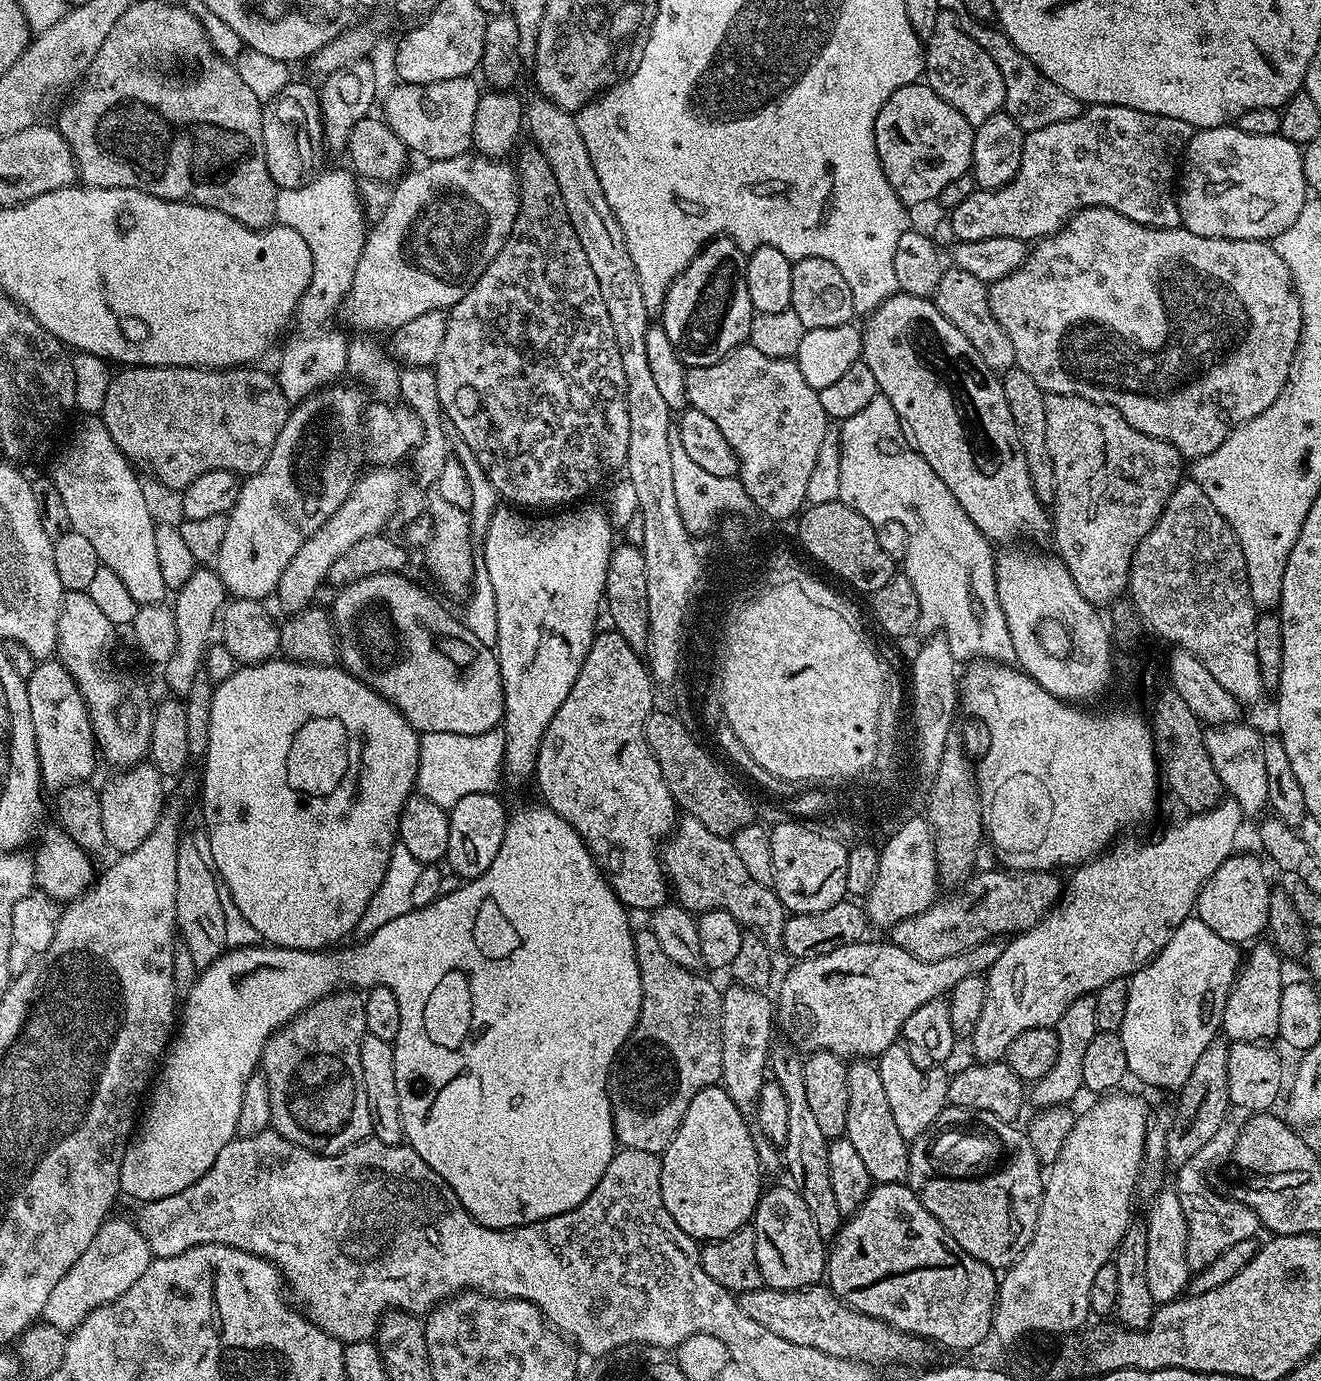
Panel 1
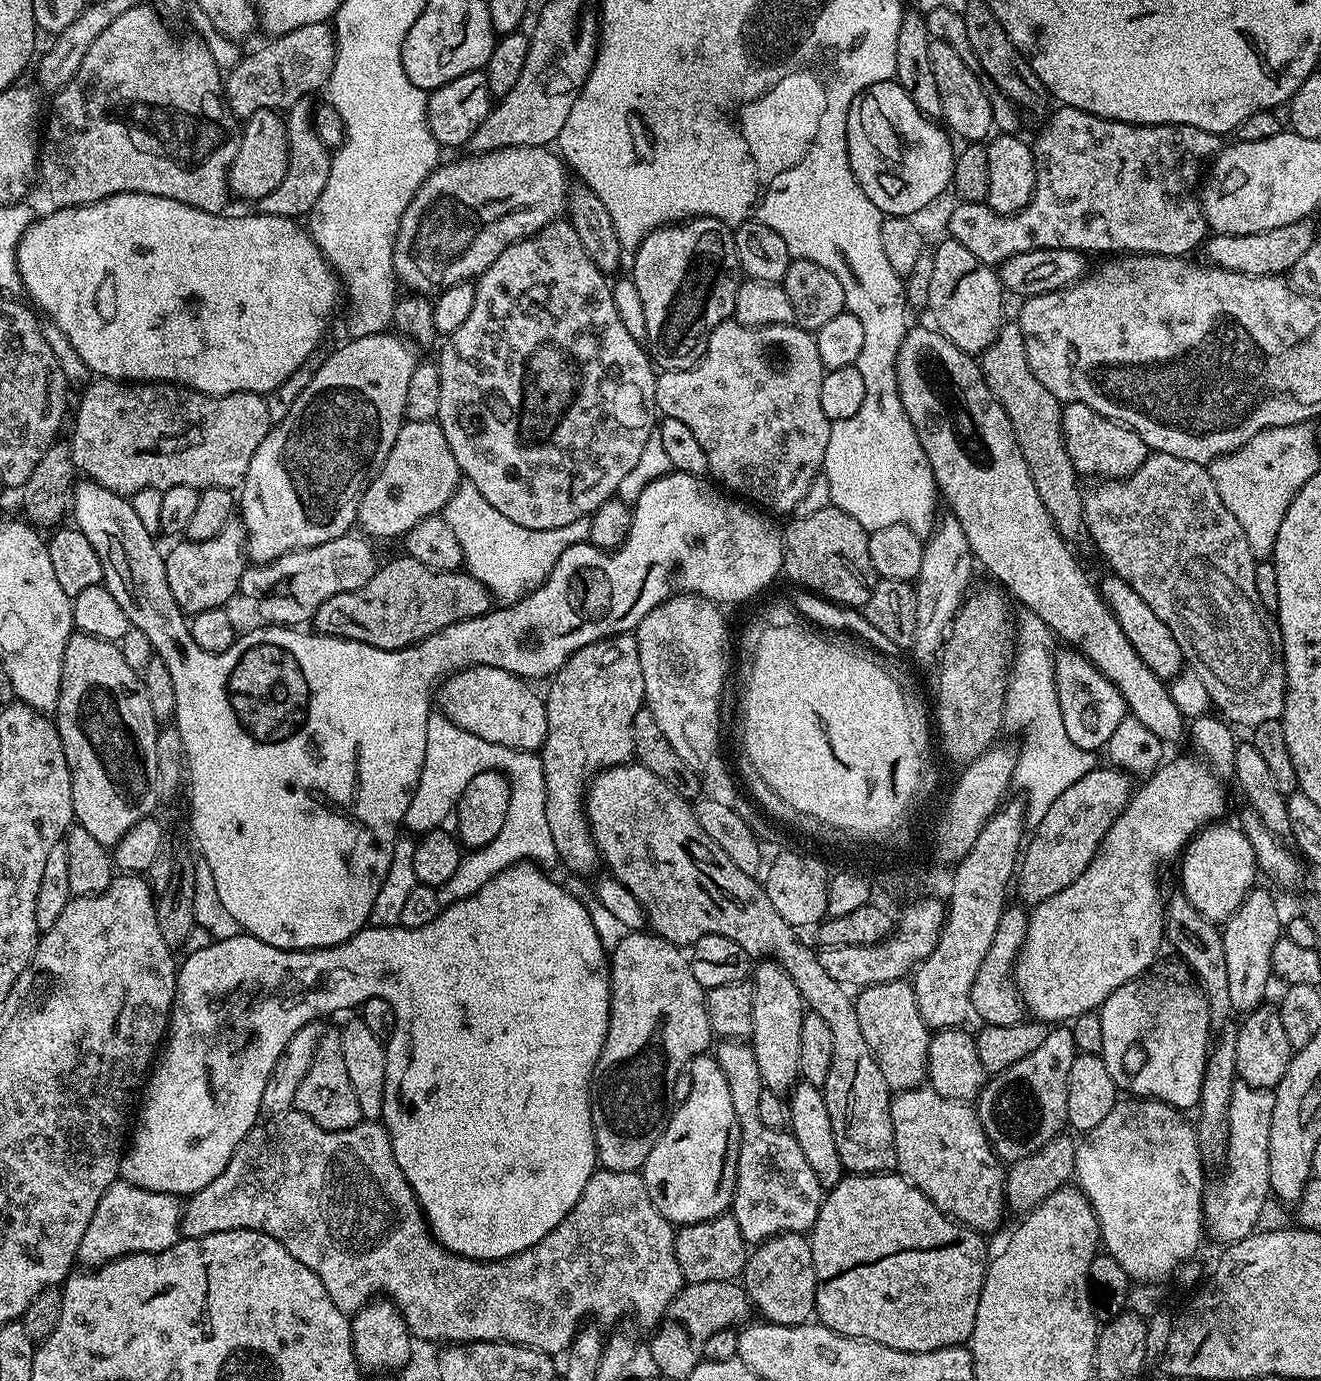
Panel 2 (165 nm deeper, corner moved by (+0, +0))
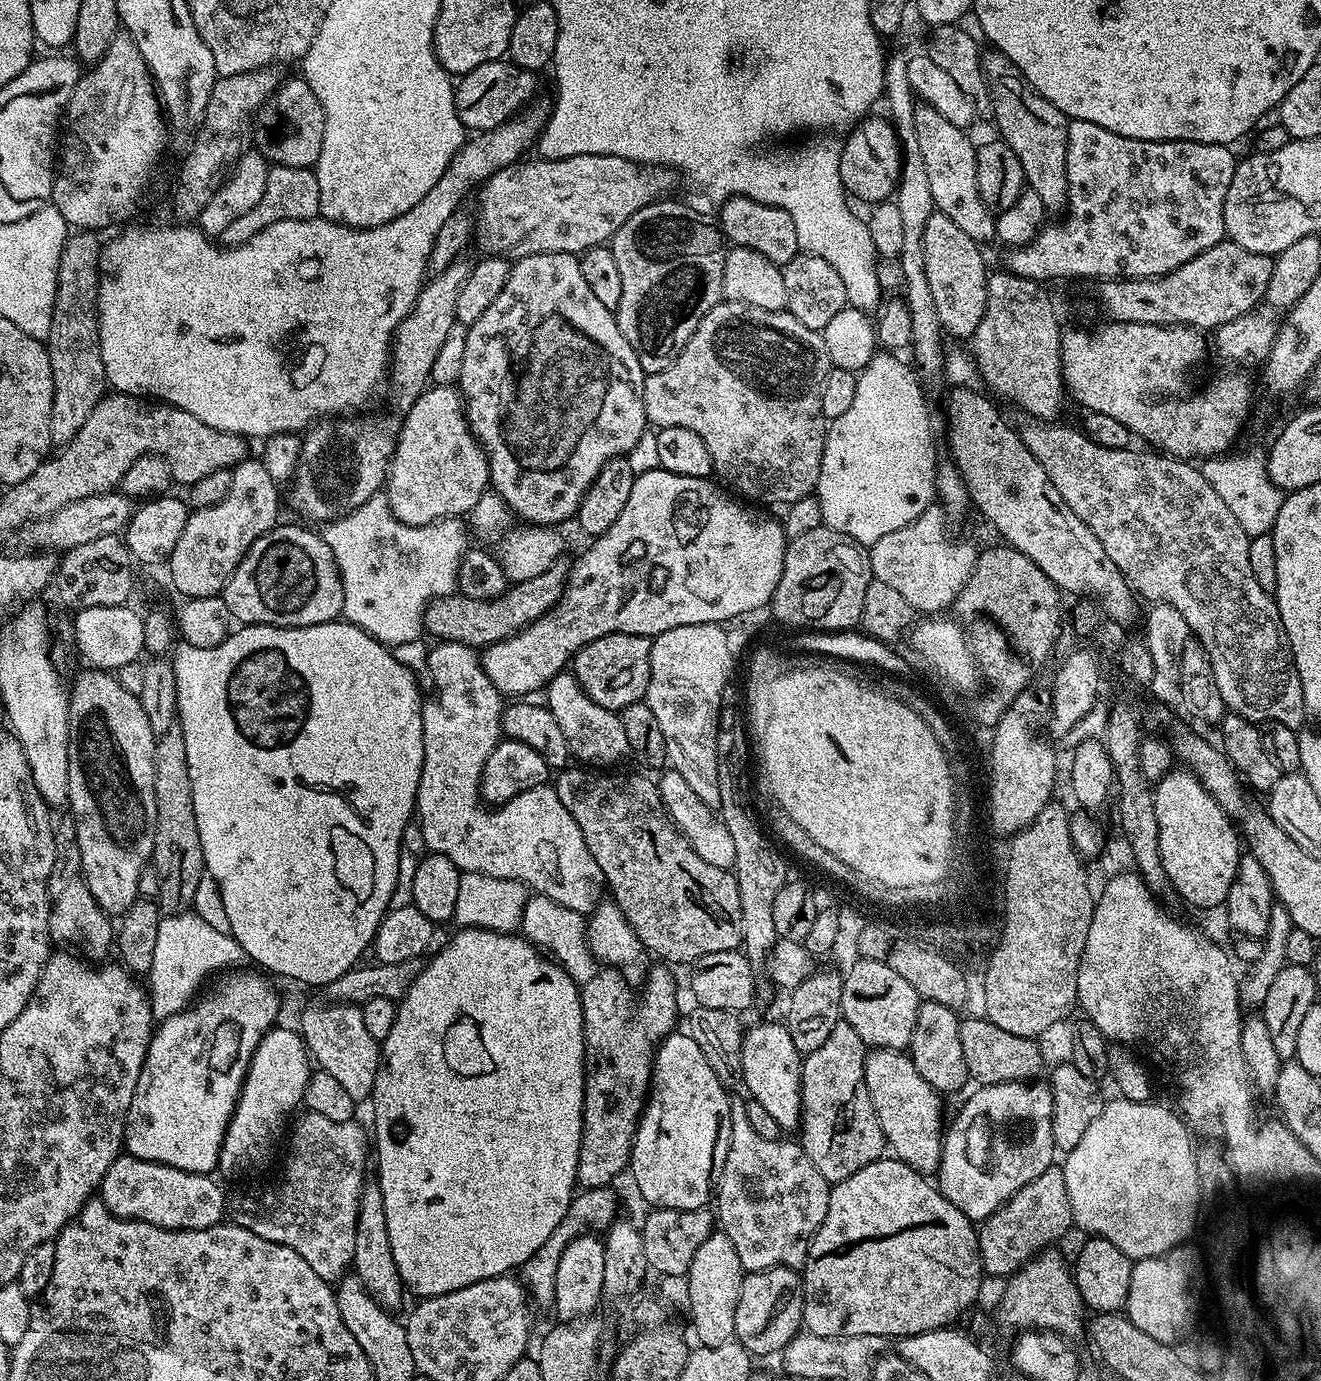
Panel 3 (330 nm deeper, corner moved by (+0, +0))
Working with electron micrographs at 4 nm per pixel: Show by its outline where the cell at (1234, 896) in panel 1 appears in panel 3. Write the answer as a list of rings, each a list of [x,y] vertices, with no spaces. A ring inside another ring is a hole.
[[[1169,770],[1165,772],[1162,779],[1155,781],[1154,791],[1152,792],[1152,806],[1156,821],[1158,822],[1158,850],[1162,854],[1162,868],[1166,870],[1166,878],[1170,888],[1173,888],[1182,899],[1188,904],[1193,904],[1196,908],[1216,908],[1225,903],[1230,894],[1230,886],[1236,877],[1237,864],[1242,855],[1242,837],[1238,831],[1237,825],[1231,816],[1227,816],[1222,810],[1222,806],[1218,806],[1218,802],[1214,802],[1214,798],[1202,786],[1202,782],[1198,782],[1198,778],[1194,773],[1187,770]]]

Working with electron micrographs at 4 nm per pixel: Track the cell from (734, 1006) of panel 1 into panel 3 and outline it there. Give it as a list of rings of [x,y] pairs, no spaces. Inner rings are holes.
[[[733,1099],[731,1105],[730,1146],[726,1150],[726,1162],[714,1184],[714,1216],[719,1231],[724,1232],[730,1242],[734,1242],[734,1250],[738,1250],[738,1262],[745,1273],[771,1268],[803,1269],[812,1235],[826,1218],[829,1182],[822,1178],[822,1174],[818,1174],[818,1170],[814,1170],[814,1162],[806,1158],[803,1148],[795,1139],[762,1138],[762,1134],[750,1127],[745,1101]]]

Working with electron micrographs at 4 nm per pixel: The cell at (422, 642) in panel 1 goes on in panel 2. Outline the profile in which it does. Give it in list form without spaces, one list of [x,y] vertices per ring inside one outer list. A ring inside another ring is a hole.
[[[479,664],[473,668],[461,668],[453,671],[443,681],[438,692],[438,708],[440,704],[439,711],[448,716],[450,722],[454,722],[459,728],[470,734],[478,734],[478,738],[486,738],[486,742],[494,742],[498,746],[508,746],[522,752],[539,753],[540,749],[544,747],[548,723],[544,705],[545,697],[541,693],[539,696],[532,688],[535,687],[529,681],[522,680],[506,670]]]

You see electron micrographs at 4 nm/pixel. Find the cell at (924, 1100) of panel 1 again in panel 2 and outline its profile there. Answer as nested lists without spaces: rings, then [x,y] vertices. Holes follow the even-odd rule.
[[[907,979],[882,982],[869,988],[859,989],[855,993],[854,999],[858,1014],[858,1027],[862,1030],[862,1038],[866,1038],[866,1046],[870,1046],[872,1056],[878,1062],[878,1070],[882,1070],[882,1078],[886,1078],[889,1089],[907,1090],[921,1087],[928,1074],[930,1029],[918,1010],[918,998],[911,983]]]

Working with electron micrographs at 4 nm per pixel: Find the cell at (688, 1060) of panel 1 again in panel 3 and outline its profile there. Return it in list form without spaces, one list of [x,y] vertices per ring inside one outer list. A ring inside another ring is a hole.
[[[659,966],[648,976],[640,1001],[632,1001],[632,992],[624,981],[623,971],[605,967],[580,988],[580,1005],[584,1023],[584,1125],[578,1150],[576,1183],[581,1189],[606,1188],[620,1171],[629,1167],[632,1158],[632,1139],[640,1116],[644,1112],[652,1086],[652,1059],[660,1041],[677,1027],[676,980],[669,969]]]

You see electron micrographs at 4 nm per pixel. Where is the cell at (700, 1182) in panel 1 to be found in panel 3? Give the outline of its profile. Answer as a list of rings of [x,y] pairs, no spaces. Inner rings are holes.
[[[673,1030],[660,1041],[656,1047],[656,1057],[652,1059],[652,1086],[644,1105],[644,1112],[640,1116],[640,1125],[636,1127],[636,1136],[632,1139],[632,1158],[630,1161],[630,1173],[636,1188],[640,1191],[642,1199],[652,1208],[673,1208],[674,1210],[698,1210],[705,1207],[714,1196],[714,1173],[719,1174],[726,1162],[726,1150],[730,1146],[730,1122],[732,1121],[732,1105],[729,1093],[724,1083],[714,1074],[710,1062],[706,1062],[706,1054],[702,1054],[702,1046],[694,1042],[687,1031]]]

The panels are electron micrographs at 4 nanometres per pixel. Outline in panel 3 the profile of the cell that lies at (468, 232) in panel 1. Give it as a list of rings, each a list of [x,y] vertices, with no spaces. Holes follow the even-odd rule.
[[[582,154],[581,156],[571,156],[561,160],[546,160],[535,158],[536,160],[525,159],[523,162],[512,164],[508,168],[498,170],[494,175],[488,177],[480,189],[480,209],[474,212],[474,240],[480,243],[485,253],[495,254],[505,258],[519,258],[529,256],[530,254],[546,254],[547,252],[571,252],[573,254],[583,254],[589,248],[603,245],[611,241],[612,236],[618,231],[639,208],[645,208],[646,205],[653,203],[672,182],[667,176],[670,176],[669,169],[660,166],[653,170],[648,166],[641,166],[632,160],[618,158],[617,156],[607,156],[606,154]]]

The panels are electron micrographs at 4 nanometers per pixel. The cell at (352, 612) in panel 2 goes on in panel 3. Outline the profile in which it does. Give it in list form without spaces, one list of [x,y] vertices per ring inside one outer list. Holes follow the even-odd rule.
[[[567,559],[556,560],[544,574],[513,583],[507,592],[489,600],[479,600],[463,594],[439,596],[437,600],[431,600],[424,609],[427,635],[440,636],[436,638],[453,644],[466,644],[477,650],[505,640],[515,632],[522,631],[530,622],[534,622],[542,613],[549,612],[559,602],[564,593],[564,585],[568,583],[569,567]]]

